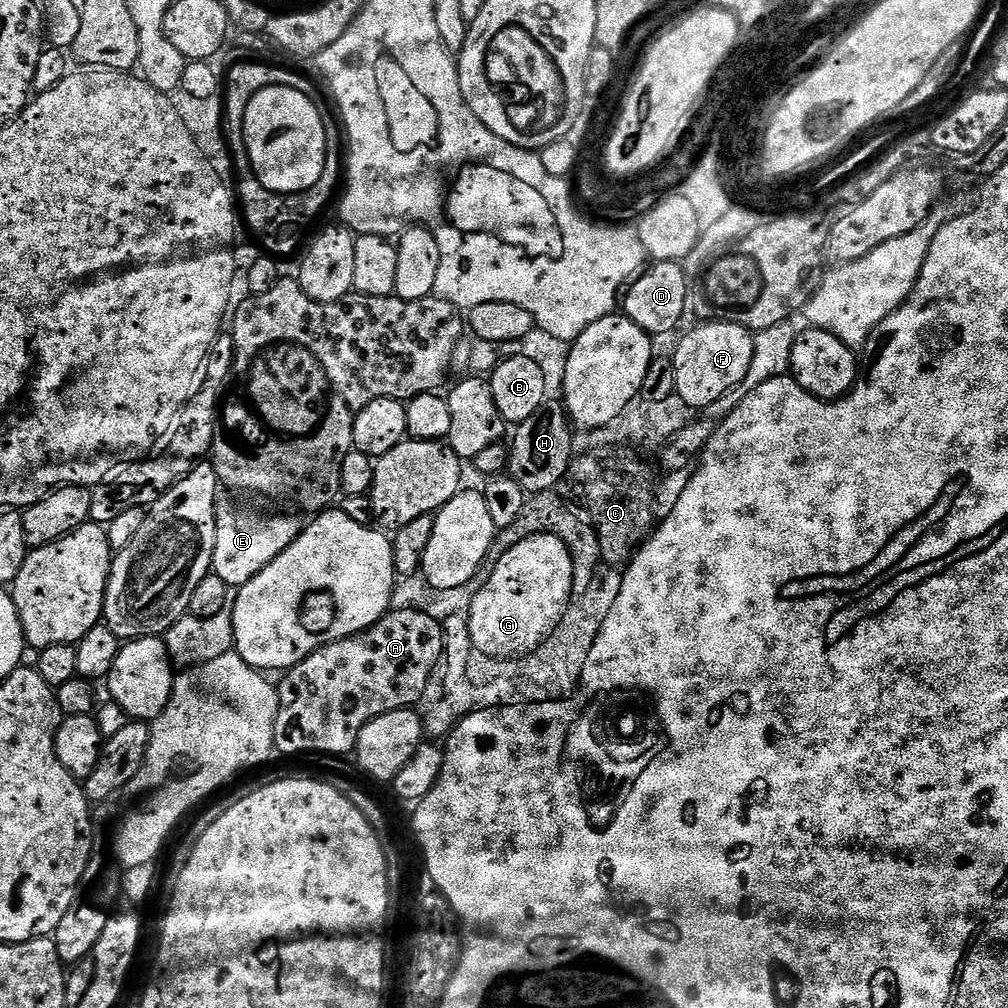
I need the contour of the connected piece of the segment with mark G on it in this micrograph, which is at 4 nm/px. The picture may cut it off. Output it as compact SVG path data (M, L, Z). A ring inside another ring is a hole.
M542 533L539 536L526 538L518 542L503 554L498 562L498 570L490 574L490 582L482 586L482 591L472 596L472 605L466 608L470 622L472 647L481 657L495 657L498 660L511 660L525 656L536 648L544 646L544 639L551 635L557 625L557 617L564 609L565 596L568 596L571 565L569 564L569 548L557 536Z

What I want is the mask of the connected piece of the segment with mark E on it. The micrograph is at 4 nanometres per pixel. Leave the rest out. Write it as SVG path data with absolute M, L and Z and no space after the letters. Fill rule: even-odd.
M221 499L216 506L216 545L212 559L212 572L226 582L229 589L238 590L254 578L282 550L286 550L300 536L302 523L296 516L259 516L247 512L230 501Z

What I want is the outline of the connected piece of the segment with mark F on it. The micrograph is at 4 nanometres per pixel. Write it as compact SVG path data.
M709 319L709 324L700 324L680 340L676 352L671 353L674 370L678 374L676 394L686 400L692 410L702 410L722 398L726 390L738 386L750 370L754 358L755 335L749 329L730 320Z

